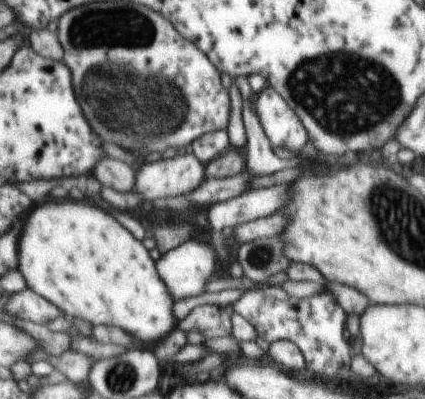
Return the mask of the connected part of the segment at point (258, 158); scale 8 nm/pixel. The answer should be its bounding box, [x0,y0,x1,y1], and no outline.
[241,101,291,177]

